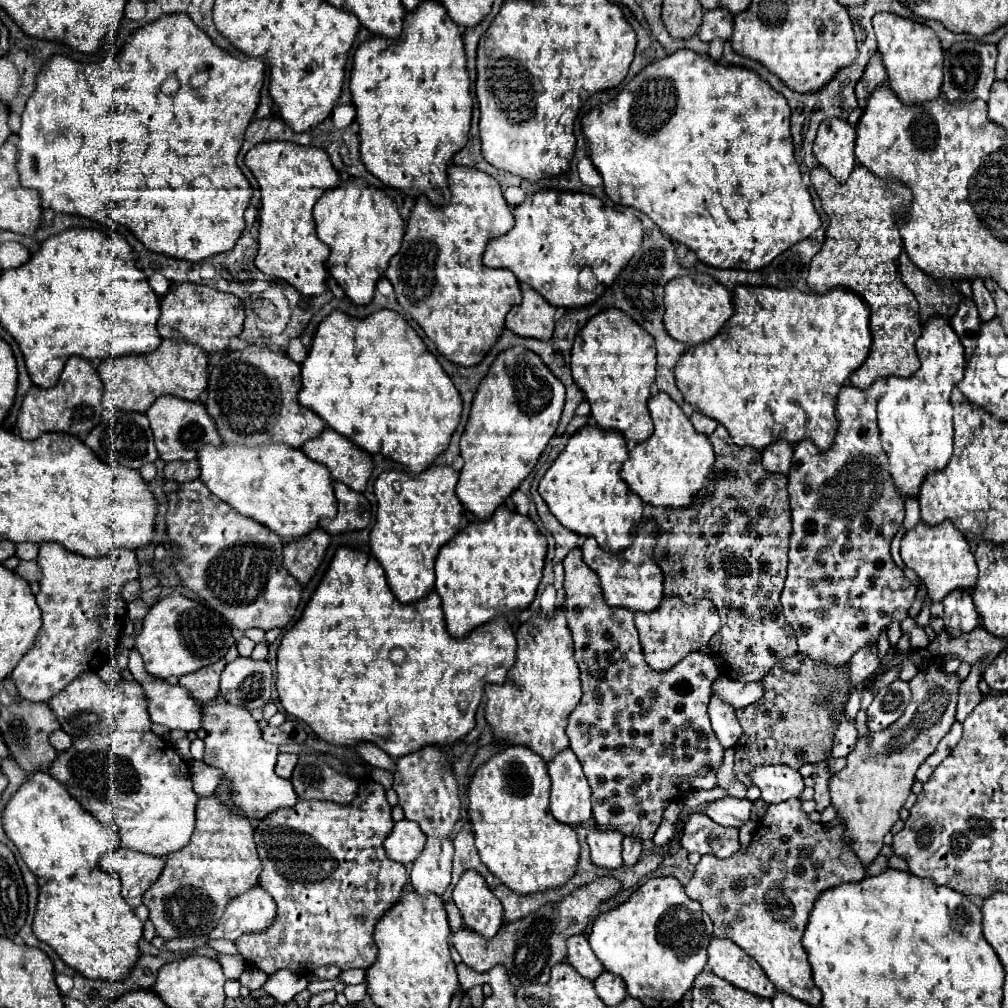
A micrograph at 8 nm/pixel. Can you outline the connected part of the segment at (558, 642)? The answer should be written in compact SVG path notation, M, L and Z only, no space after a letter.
M556 610L552 618L532 616L516 632L518 656L508 680L502 686L486 686L486 720L494 732L494 740L506 746L526 746L544 762L556 752L568 748L566 722L582 698L580 670L574 660L574 646L564 610Z

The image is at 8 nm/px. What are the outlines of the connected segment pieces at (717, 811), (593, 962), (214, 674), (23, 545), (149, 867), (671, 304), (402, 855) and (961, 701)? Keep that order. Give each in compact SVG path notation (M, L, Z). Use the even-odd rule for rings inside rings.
M726 796L722 800L714 800L706 806L704 814L710 816L716 824L722 824L722 826L736 826L740 828L744 822L750 820L750 808L752 808L752 802L750 800L738 800L738 798L732 798L732 796Z
M584 934L572 936L568 940L568 958L566 958L566 962L570 966L574 966L576 972L580 976L588 978L588 980L596 980L604 972L602 962L592 952L592 948L588 944L588 938Z
M220 660L216 664L210 664L208 668L202 668L198 672L192 672L188 676L180 676L180 686L184 686L188 690L188 694L204 704L204 702L210 702L218 696L218 682L220 682L220 674L224 670L226 662Z
M20 542L16 544L16 558L20 560L36 560L38 546L34 542Z
M118 848L102 858L102 868L112 872L114 876L120 876L122 884L134 884L132 888L122 890L122 896L132 908L136 908L142 904L142 894L160 876L164 868L164 858Z
M706 274L696 276L682 276L674 278L666 284L664 294L666 314L664 314L664 326L668 334L686 346L698 346L702 342L708 342L718 334L718 330L724 326L724 322L734 314L732 294L726 290L720 282Z
M410 820L396 822L390 836L384 840L386 854L402 864L414 862L418 854L424 850L424 844L426 844L426 834L416 822Z
M972 666L970 676L960 684L960 698L958 698L958 710L956 710L956 720L964 722L966 716L978 706L978 702L982 700L982 694L978 690L978 680L982 678L982 674L978 672L976 666Z

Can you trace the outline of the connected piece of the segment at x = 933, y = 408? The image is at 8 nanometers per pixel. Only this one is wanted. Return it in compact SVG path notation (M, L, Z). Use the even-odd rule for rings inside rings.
M934 316L934 320L928 320L928 324L922 330L922 336L916 340L916 352L920 358L920 370L910 376L910 378L898 378L890 376L888 378L888 390L878 402L878 428L880 428L880 442L882 448L888 456L888 466L890 466L890 476L900 492L900 496L906 498L916 498L920 492L920 484L924 482L926 474L942 470L948 460L952 458L952 404L950 396L954 386L962 380L964 376L964 348L956 336L956 332L950 328L946 320L940 316Z

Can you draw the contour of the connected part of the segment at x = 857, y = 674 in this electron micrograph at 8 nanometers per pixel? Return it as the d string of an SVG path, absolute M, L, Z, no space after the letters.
M868 644L866 648L860 648L860 652L856 652L856 656L852 656L852 660L848 664L850 688L854 688L856 684L874 676L878 666L880 666L880 660L878 660L876 644Z

